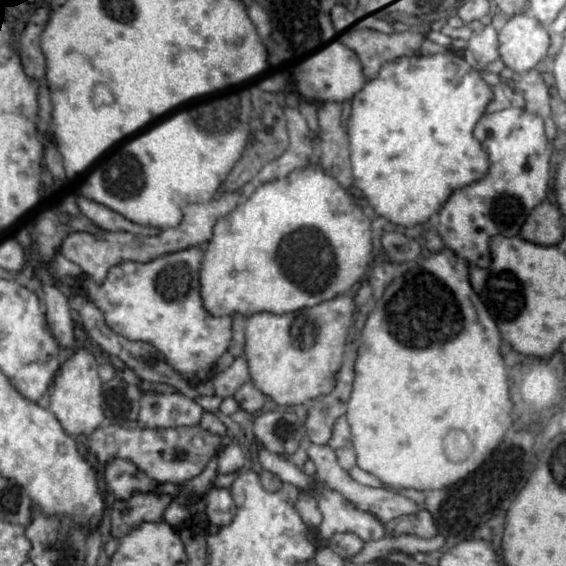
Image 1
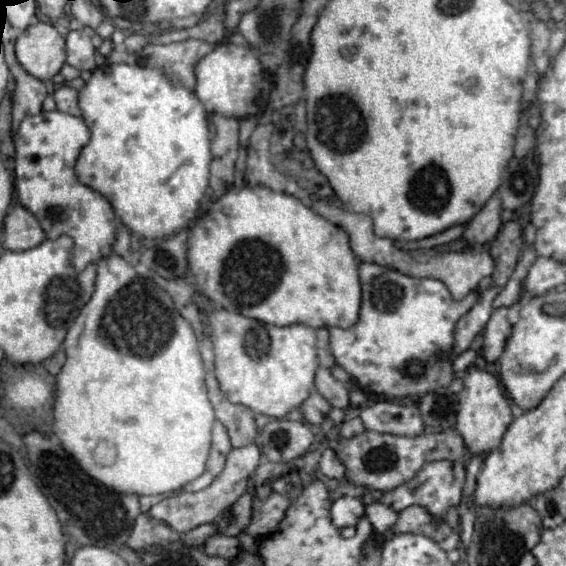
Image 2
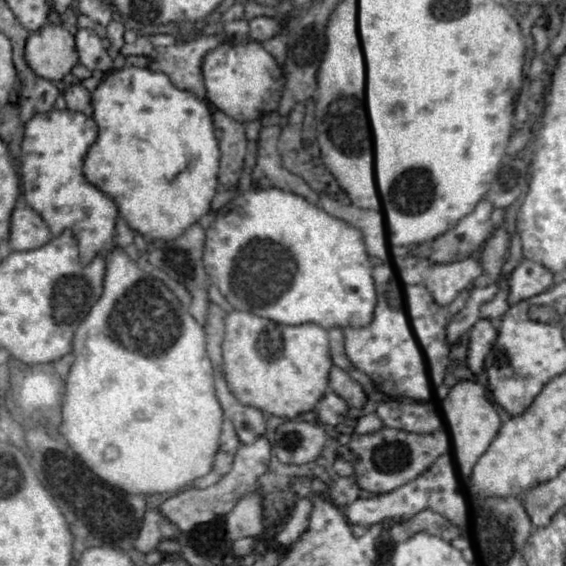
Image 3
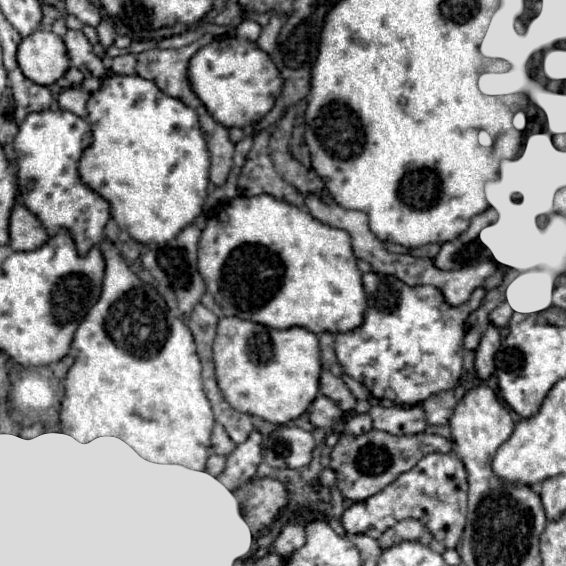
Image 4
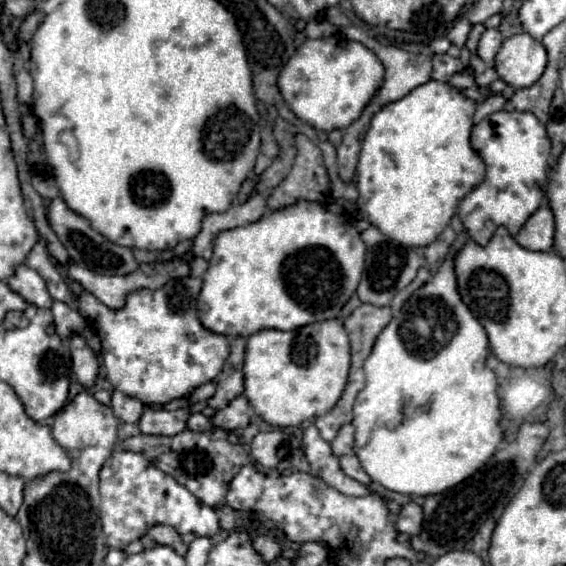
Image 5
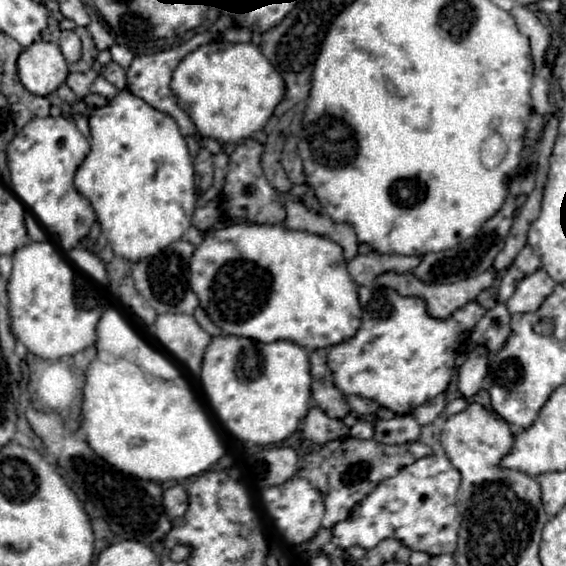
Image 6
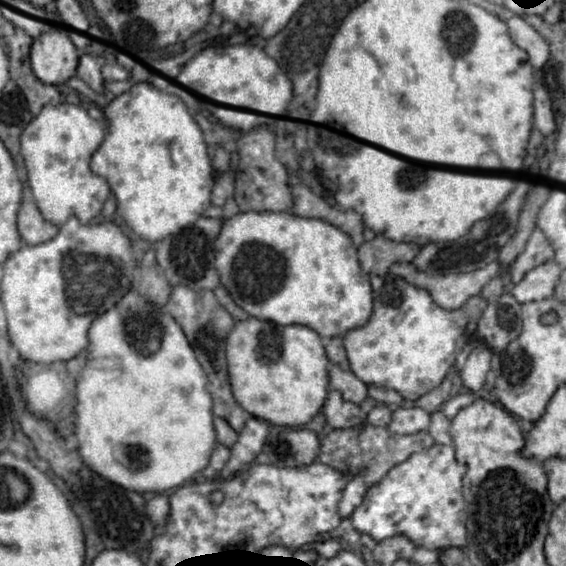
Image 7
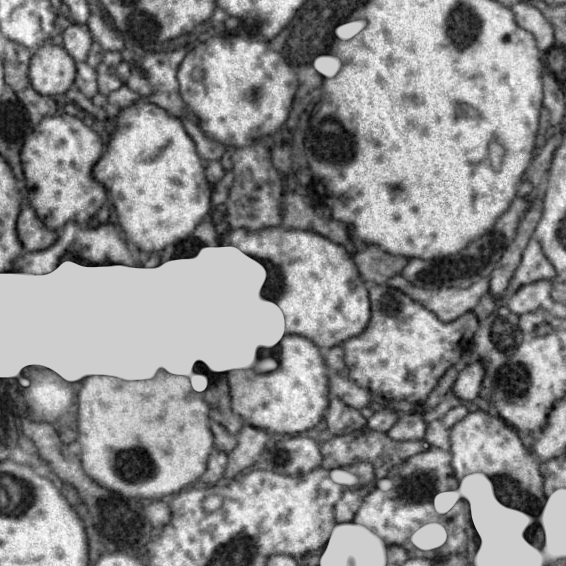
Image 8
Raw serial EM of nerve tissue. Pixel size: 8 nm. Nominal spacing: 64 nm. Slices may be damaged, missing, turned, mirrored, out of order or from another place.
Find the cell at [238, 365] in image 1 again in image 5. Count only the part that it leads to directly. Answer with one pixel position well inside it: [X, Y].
[231, 387]

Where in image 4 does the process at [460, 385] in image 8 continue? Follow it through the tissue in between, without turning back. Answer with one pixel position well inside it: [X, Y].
[485, 356]

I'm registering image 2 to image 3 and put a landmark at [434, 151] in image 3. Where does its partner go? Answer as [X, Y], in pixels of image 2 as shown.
[445, 149]

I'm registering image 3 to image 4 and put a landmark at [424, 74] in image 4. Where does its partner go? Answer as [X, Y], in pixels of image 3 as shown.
[415, 76]

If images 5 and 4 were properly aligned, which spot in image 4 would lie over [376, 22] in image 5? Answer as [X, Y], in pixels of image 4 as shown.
[189, 22]

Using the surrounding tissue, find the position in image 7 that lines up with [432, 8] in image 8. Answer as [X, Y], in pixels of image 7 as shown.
[429, 17]

